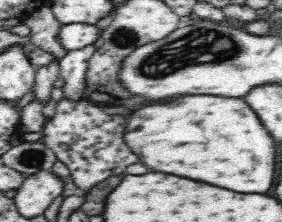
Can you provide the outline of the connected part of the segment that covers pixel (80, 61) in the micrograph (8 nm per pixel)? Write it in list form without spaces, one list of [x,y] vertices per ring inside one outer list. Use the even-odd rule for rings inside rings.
[[[88,45],[81,49],[67,51],[64,53],[64,56],[59,61],[59,69],[60,69],[60,80],[62,80],[63,84],[61,86],[62,89],[62,98],[68,99],[68,101],[81,101],[84,99],[85,88],[87,87],[86,82],[86,73],[89,65],[89,58],[94,54],[96,47],[94,45]]]

